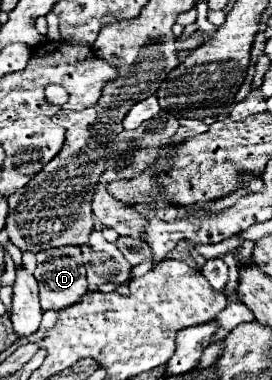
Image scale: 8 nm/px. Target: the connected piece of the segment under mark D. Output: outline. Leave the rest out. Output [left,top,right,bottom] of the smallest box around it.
[35,248,87,310]

